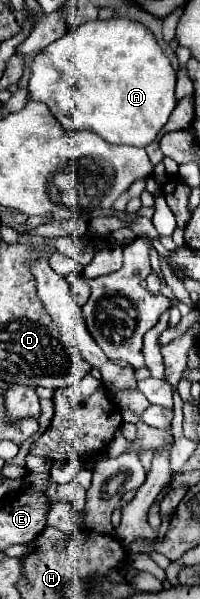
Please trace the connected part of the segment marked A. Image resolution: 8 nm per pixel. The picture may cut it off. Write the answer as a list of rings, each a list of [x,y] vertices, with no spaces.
[[[128,17],[94,19],[50,43],[32,61],[30,97],[50,107],[64,129],[90,129],[110,143],[146,147],[176,107],[176,71],[154,33]]]

